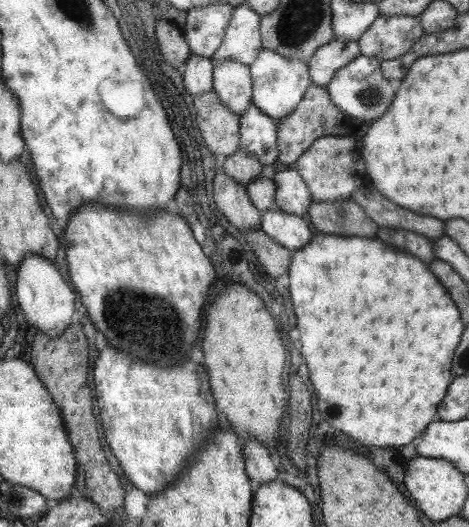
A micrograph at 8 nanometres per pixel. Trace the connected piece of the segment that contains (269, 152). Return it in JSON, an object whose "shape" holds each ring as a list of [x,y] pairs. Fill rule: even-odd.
{"shape":[[[251,105],[241,114],[240,146],[259,159],[265,166],[278,160],[277,127],[271,116]]]}

